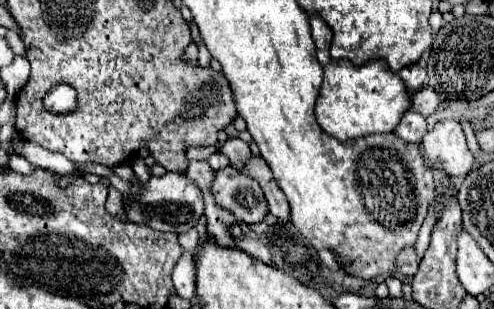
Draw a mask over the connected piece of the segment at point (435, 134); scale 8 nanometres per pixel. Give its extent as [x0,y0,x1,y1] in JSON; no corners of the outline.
[422,120,474,176]

